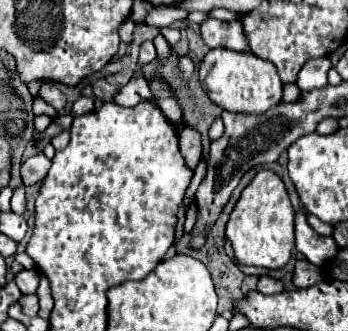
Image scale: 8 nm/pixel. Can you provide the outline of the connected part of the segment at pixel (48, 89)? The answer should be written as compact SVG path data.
M43 83L41 89L39 89L39 97L41 97L45 103L53 105L57 111L61 111L61 109L65 107L65 103L67 103L65 95L63 95L53 83Z

